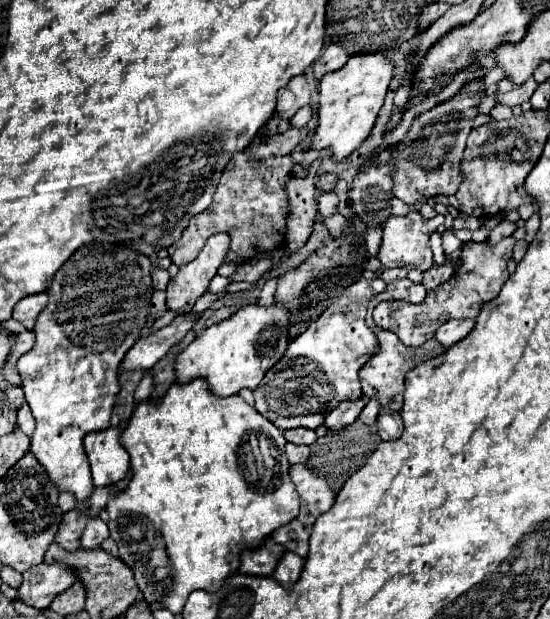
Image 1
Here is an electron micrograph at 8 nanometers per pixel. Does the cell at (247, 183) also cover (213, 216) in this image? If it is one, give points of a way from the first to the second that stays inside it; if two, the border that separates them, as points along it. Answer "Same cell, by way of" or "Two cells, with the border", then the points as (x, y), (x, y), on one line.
Same cell, by way of (247, 196), (219, 211), (217, 218)

